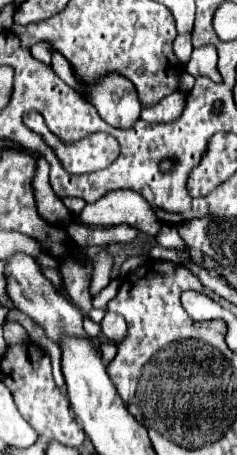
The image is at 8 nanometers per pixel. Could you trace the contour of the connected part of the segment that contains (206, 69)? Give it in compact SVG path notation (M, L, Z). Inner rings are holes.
M201 46L193 50L193 56L187 64L187 70L193 76L209 76L213 82L221 82L217 68L215 68L215 48L213 46Z

